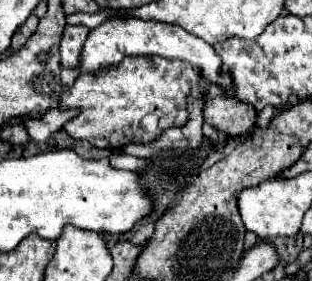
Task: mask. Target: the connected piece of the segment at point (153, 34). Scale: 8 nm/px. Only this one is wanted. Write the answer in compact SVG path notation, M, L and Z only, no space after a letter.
M110 17L96 29L88 33L88 39L84 43L82 55L80 55L80 73L96 75L102 69L108 69L116 63L120 63L124 57L142 57L142 55L158 55L166 59L180 59L194 67L198 67L206 81L216 83L220 87L230 89L232 77L222 73L222 59L216 55L212 45L204 43L196 35L188 33L182 27L176 27L172 23L160 23L160 21L144 21L138 17Z

